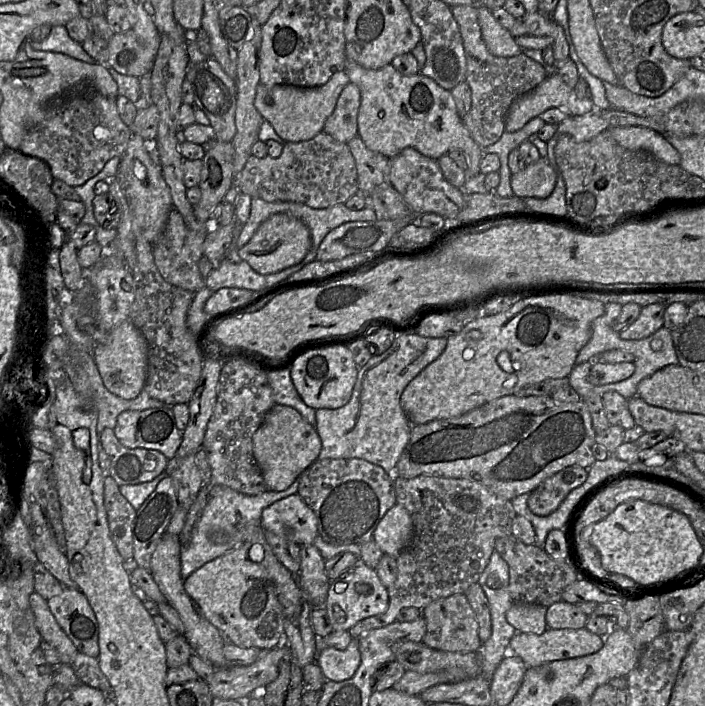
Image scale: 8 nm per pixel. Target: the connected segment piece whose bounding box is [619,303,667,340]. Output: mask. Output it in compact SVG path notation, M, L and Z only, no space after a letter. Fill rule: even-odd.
M655 303L642 307L635 322L619 332L620 338L623 340L641 340L655 333L663 327L666 306Z

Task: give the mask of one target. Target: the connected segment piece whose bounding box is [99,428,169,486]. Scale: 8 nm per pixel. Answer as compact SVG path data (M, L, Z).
M106 428L100 432L99 441L102 449L110 459L108 475L112 477L119 486L136 485L153 480L165 470L169 460L165 455L155 449L128 448L122 445L110 428Z

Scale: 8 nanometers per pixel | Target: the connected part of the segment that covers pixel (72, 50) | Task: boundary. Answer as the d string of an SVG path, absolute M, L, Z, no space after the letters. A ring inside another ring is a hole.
M65 25L52 26L49 35L45 39L31 41L30 45L36 51L62 53L89 64L98 63L86 53L80 43L69 36Z

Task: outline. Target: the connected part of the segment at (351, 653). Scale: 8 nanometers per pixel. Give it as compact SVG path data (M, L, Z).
M352 638L348 647L337 650L323 647L317 654L317 663L326 680L341 682L353 677L361 662L358 638Z

